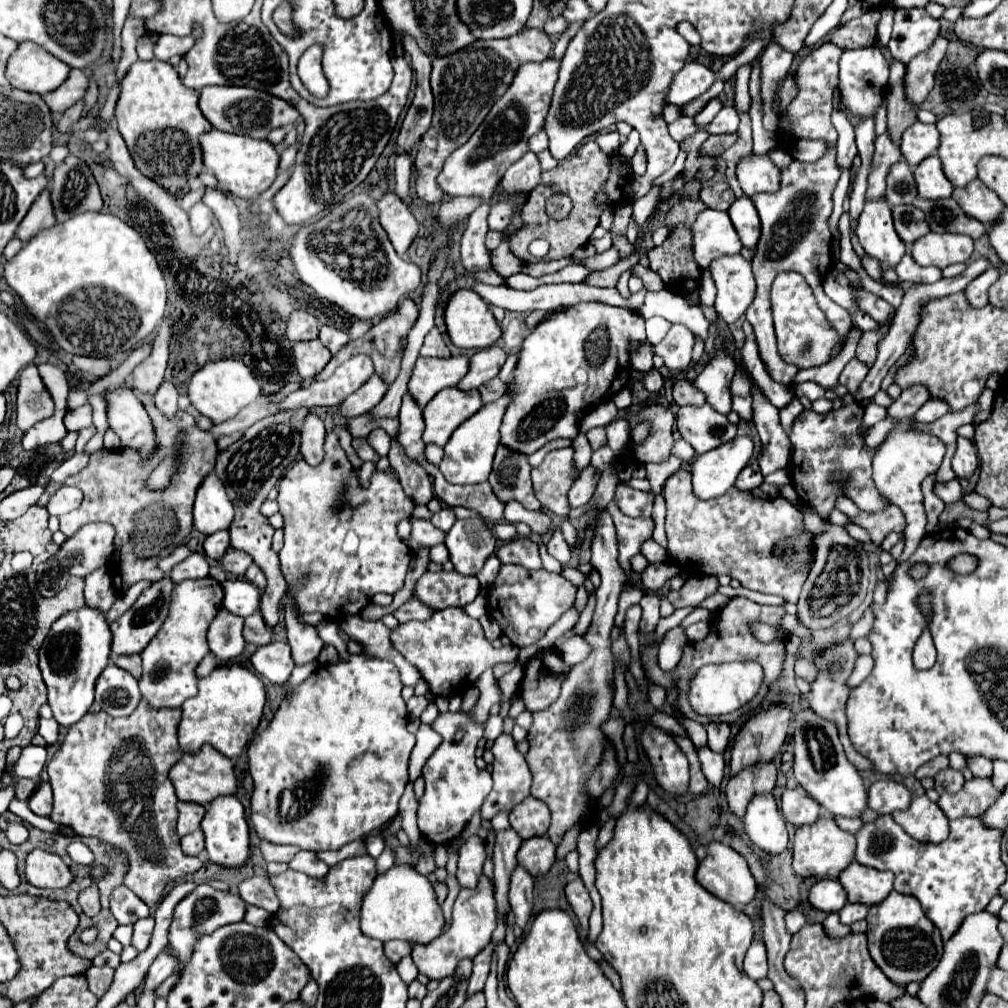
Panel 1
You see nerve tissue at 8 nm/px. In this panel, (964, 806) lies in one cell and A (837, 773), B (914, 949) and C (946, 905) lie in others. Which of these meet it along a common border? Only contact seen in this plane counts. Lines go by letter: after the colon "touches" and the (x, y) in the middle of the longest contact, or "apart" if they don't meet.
A: apart
B: apart
C: touches (965, 816)

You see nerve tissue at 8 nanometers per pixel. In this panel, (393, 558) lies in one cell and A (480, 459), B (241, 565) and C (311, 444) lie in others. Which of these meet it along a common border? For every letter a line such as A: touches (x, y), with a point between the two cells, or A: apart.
A: apart
B: apart
C: touches (323, 457)

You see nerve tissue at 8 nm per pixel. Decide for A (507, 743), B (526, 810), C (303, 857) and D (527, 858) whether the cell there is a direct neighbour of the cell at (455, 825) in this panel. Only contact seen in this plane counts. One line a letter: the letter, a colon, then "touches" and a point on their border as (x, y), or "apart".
A: touches (490, 790)
B: apart
C: apart
D: apart

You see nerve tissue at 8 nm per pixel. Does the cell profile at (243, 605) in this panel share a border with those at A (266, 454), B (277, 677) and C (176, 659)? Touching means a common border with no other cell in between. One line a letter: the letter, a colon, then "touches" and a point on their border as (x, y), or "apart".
A: touches (260, 600)
B: apart
C: touches (223, 594)

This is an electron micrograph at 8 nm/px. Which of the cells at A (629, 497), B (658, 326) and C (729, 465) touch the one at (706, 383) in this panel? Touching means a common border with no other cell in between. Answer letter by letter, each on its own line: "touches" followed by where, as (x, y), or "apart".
A: apart
B: apart
C: apart

